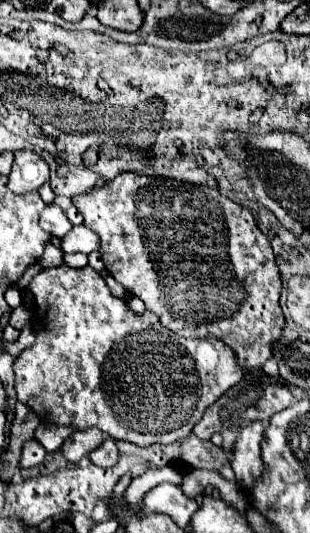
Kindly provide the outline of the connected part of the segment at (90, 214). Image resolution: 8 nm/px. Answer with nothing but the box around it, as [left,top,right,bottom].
[73,173,285,371]

